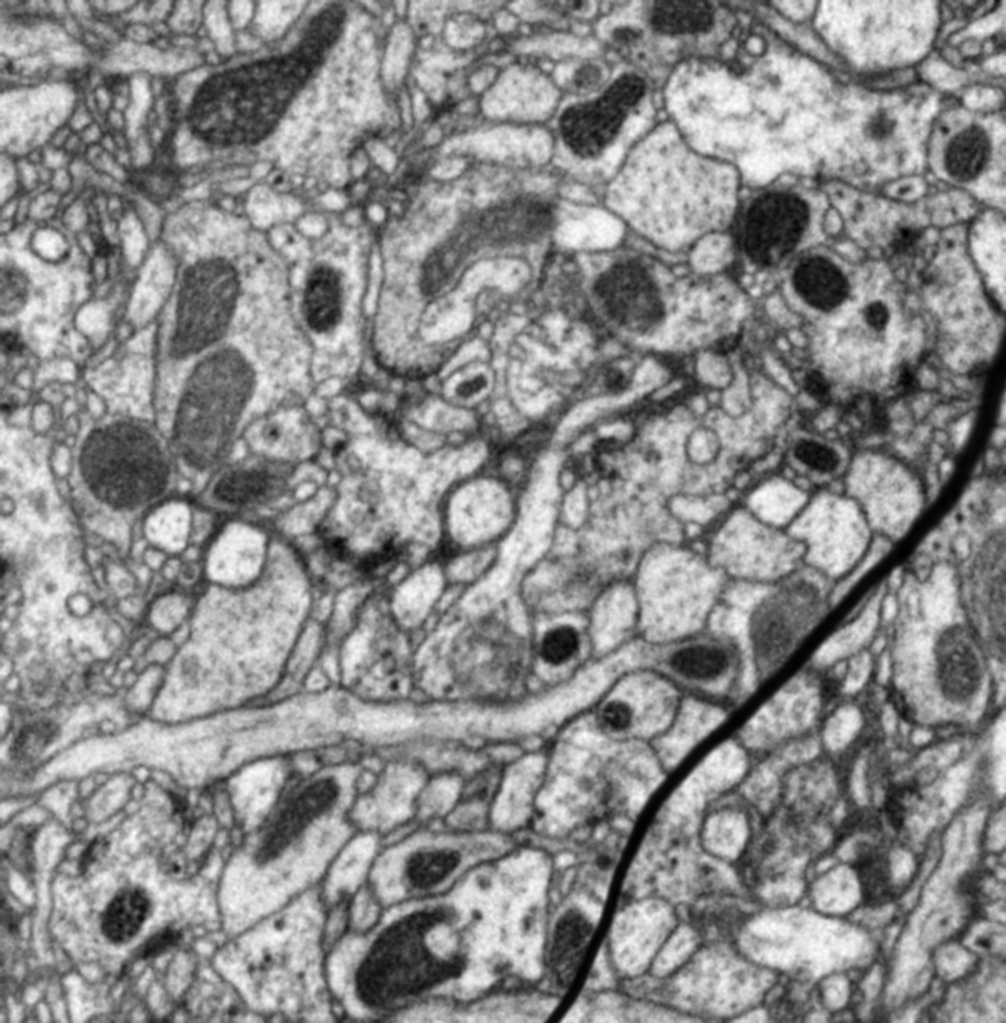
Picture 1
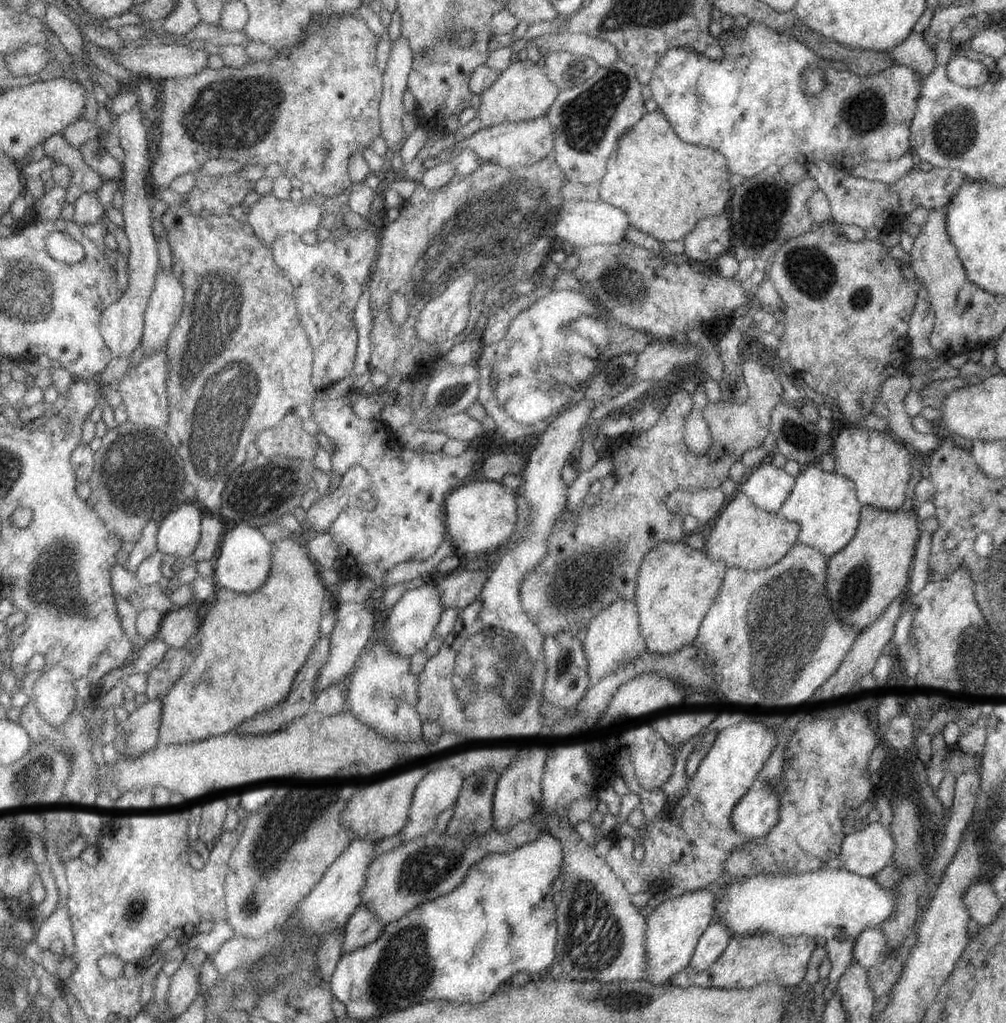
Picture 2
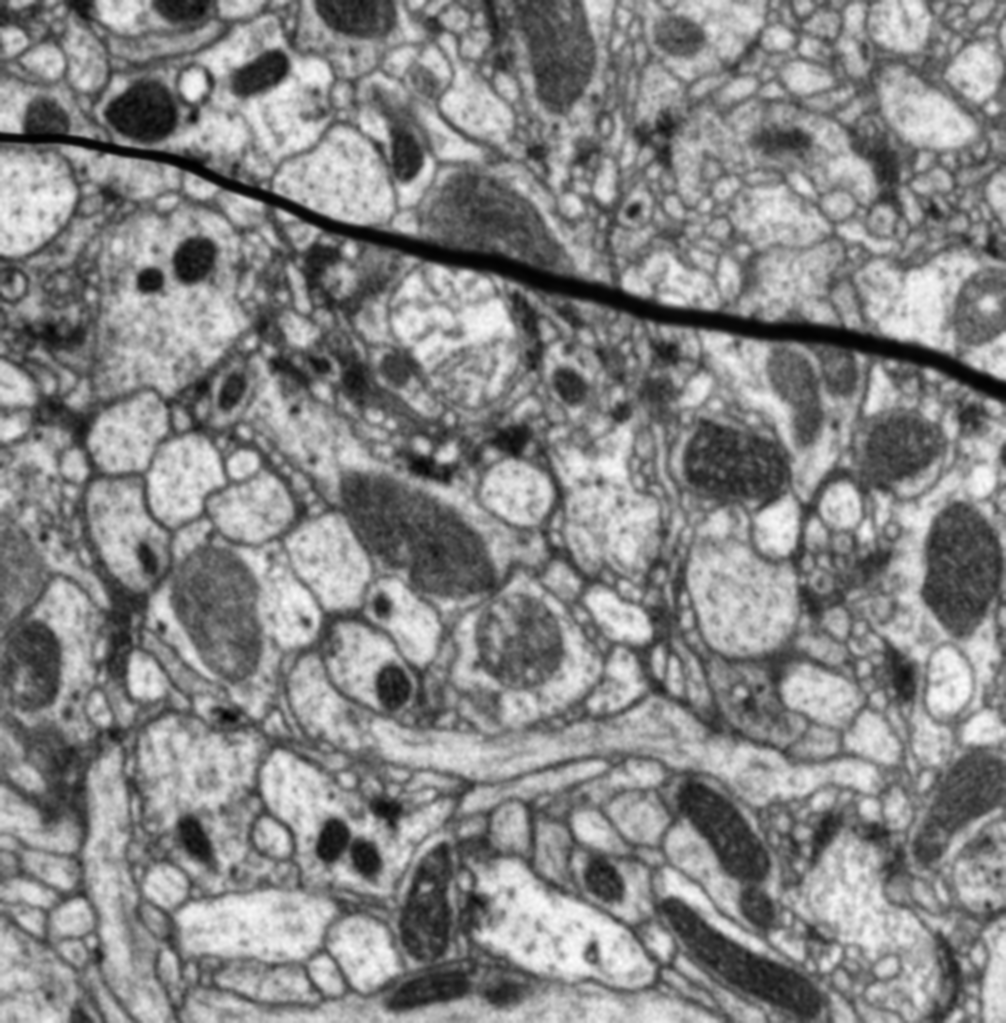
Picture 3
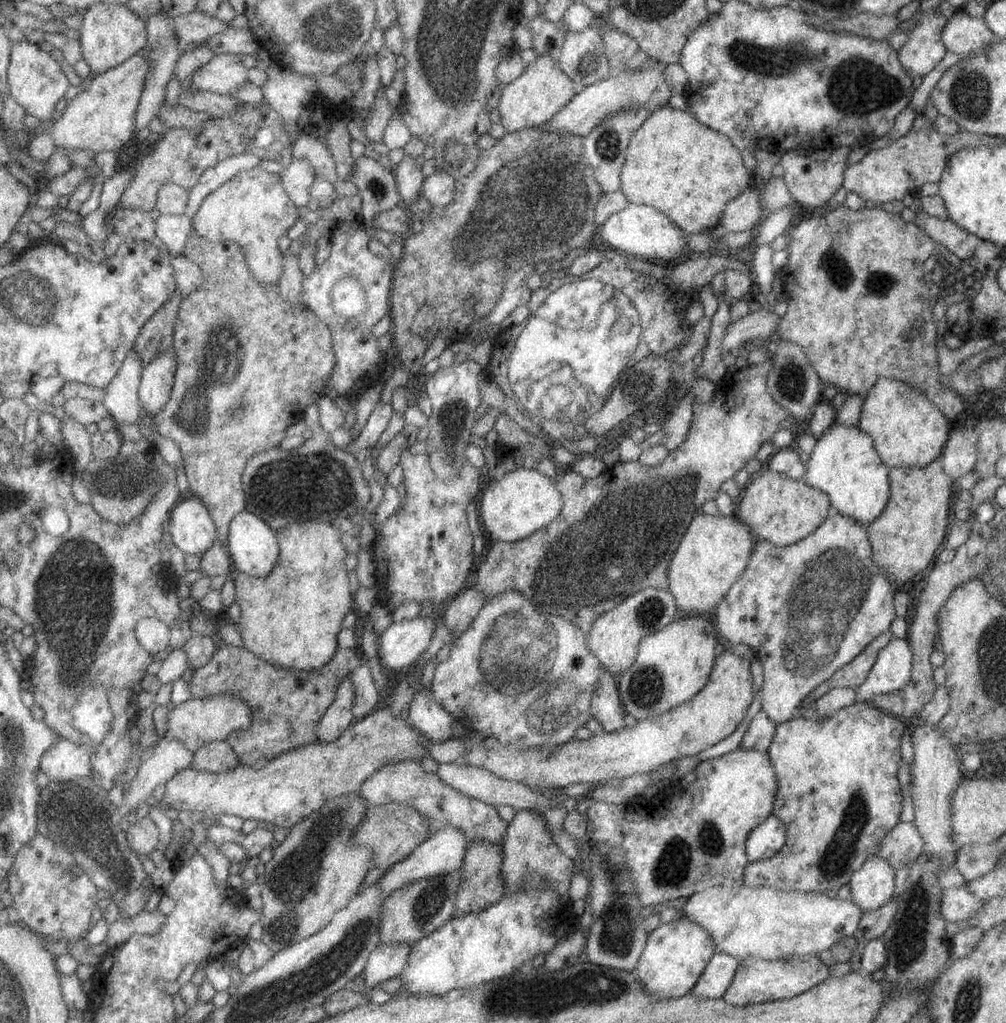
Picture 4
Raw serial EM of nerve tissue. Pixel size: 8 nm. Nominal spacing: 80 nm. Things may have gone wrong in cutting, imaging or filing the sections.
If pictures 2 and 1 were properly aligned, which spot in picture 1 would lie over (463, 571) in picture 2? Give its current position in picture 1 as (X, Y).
(459, 563)

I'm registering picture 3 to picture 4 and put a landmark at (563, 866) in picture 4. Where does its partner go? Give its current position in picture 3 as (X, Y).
(481, 862)

